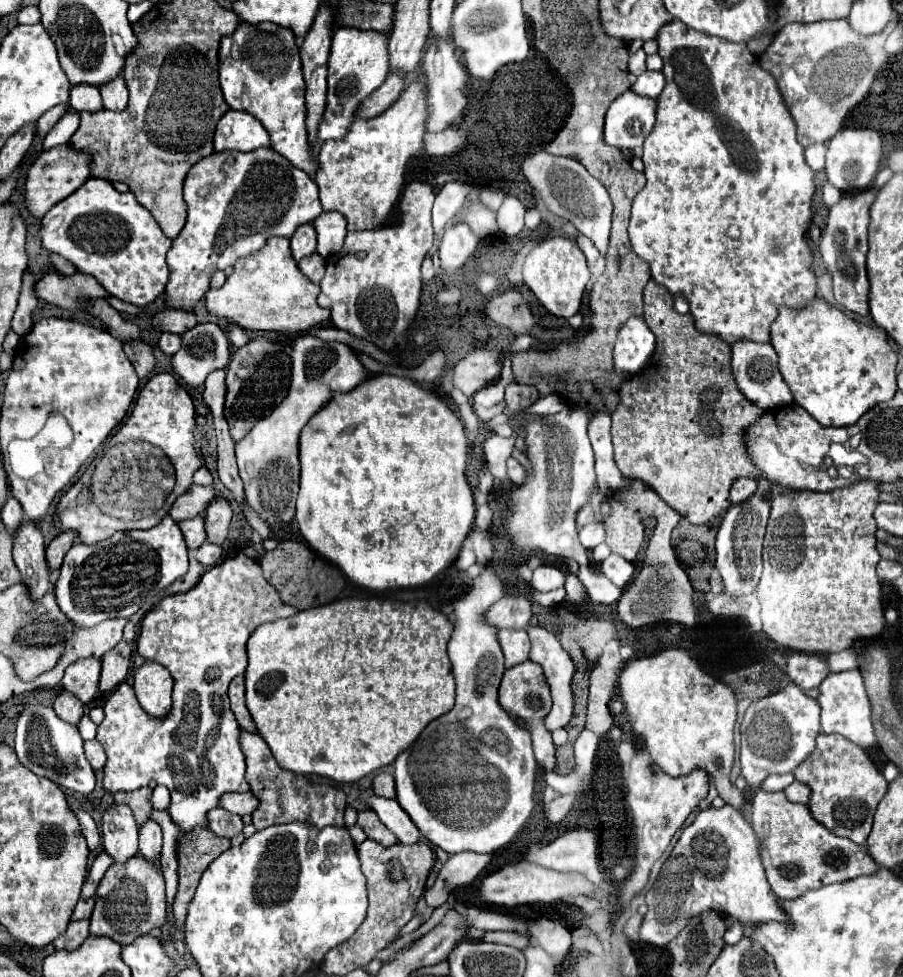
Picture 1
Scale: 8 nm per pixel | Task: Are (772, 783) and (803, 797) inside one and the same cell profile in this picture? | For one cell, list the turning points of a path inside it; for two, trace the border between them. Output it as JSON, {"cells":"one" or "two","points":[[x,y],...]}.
{"cells":"two","points":[[784,791],[791,783],[793,783],[793,781],[796,780]]}

